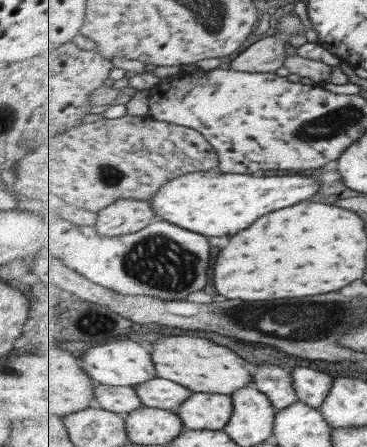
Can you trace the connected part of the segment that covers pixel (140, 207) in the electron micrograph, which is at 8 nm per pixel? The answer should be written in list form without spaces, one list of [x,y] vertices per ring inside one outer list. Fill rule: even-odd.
[[[116,201],[114,205],[96,213],[97,219],[93,225],[98,233],[106,237],[130,235],[154,223],[156,211],[148,201]]]

